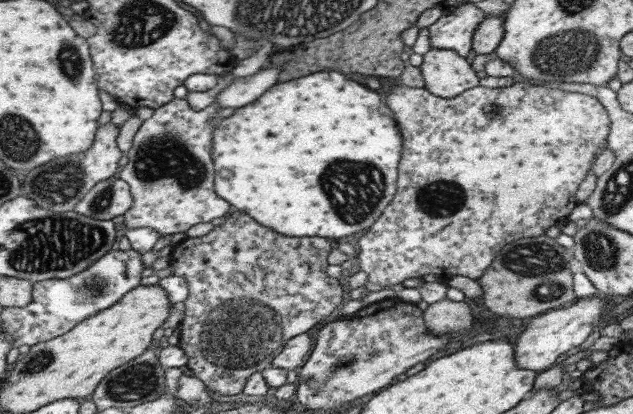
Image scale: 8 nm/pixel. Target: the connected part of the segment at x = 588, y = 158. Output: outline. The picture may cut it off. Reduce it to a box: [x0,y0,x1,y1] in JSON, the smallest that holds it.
[355,82,610,288]

